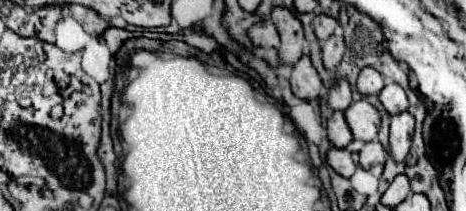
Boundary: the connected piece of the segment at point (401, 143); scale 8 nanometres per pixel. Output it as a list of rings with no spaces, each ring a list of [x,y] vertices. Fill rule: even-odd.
[[[409,111],[391,115],[391,133],[389,133],[389,143],[391,143],[391,157],[395,161],[403,161],[405,155],[409,153],[411,147],[411,135],[413,135],[415,119]]]

